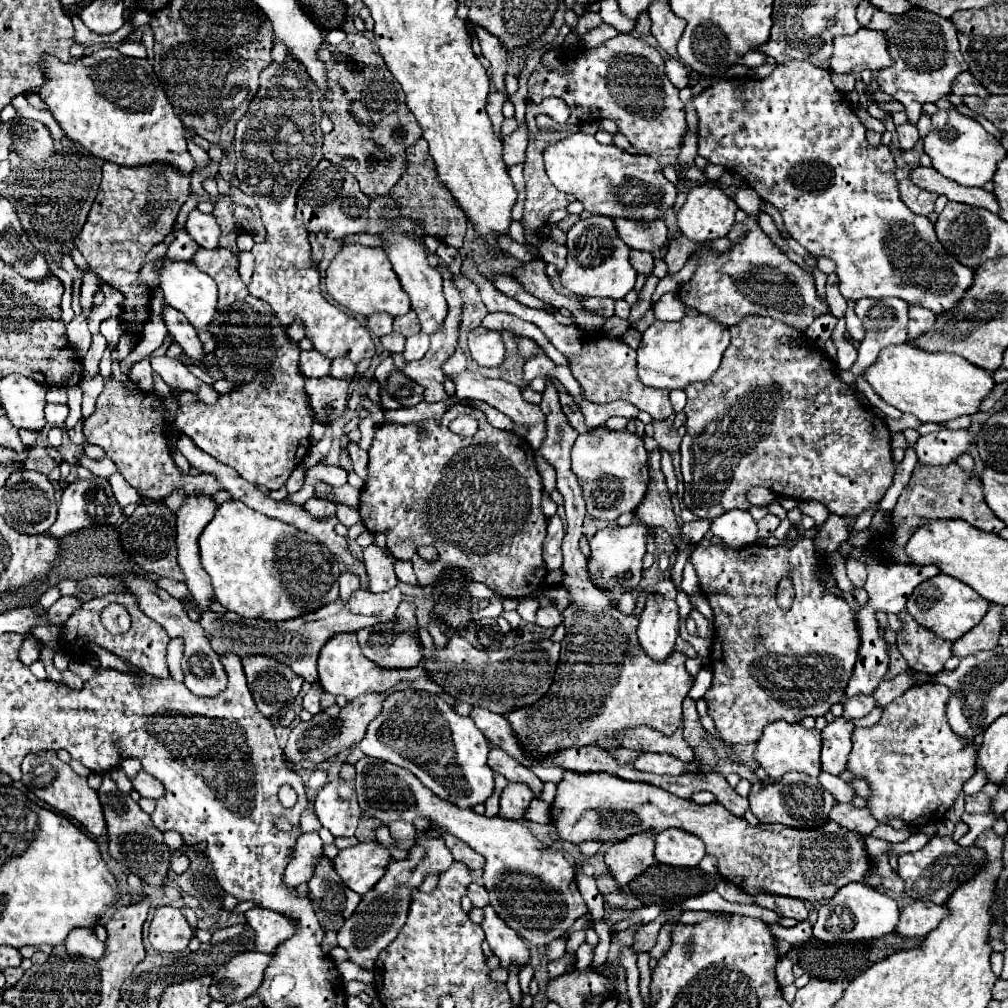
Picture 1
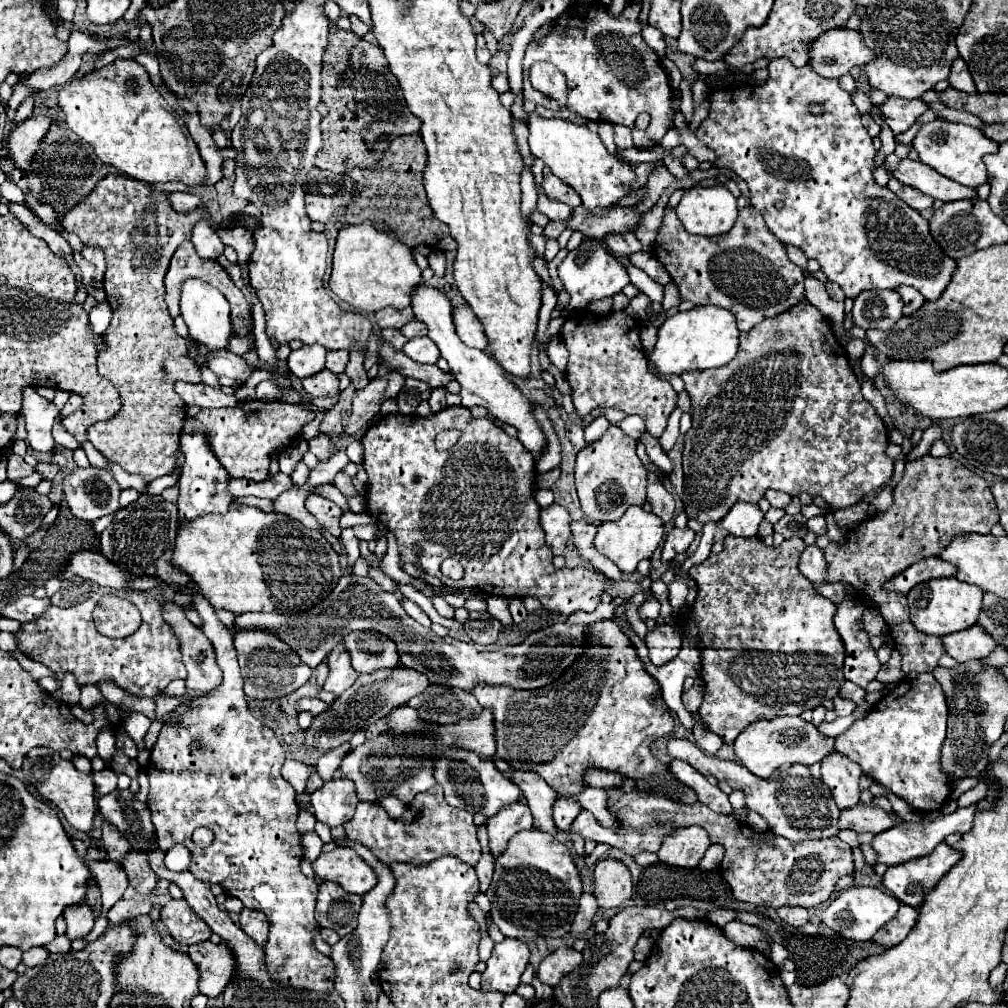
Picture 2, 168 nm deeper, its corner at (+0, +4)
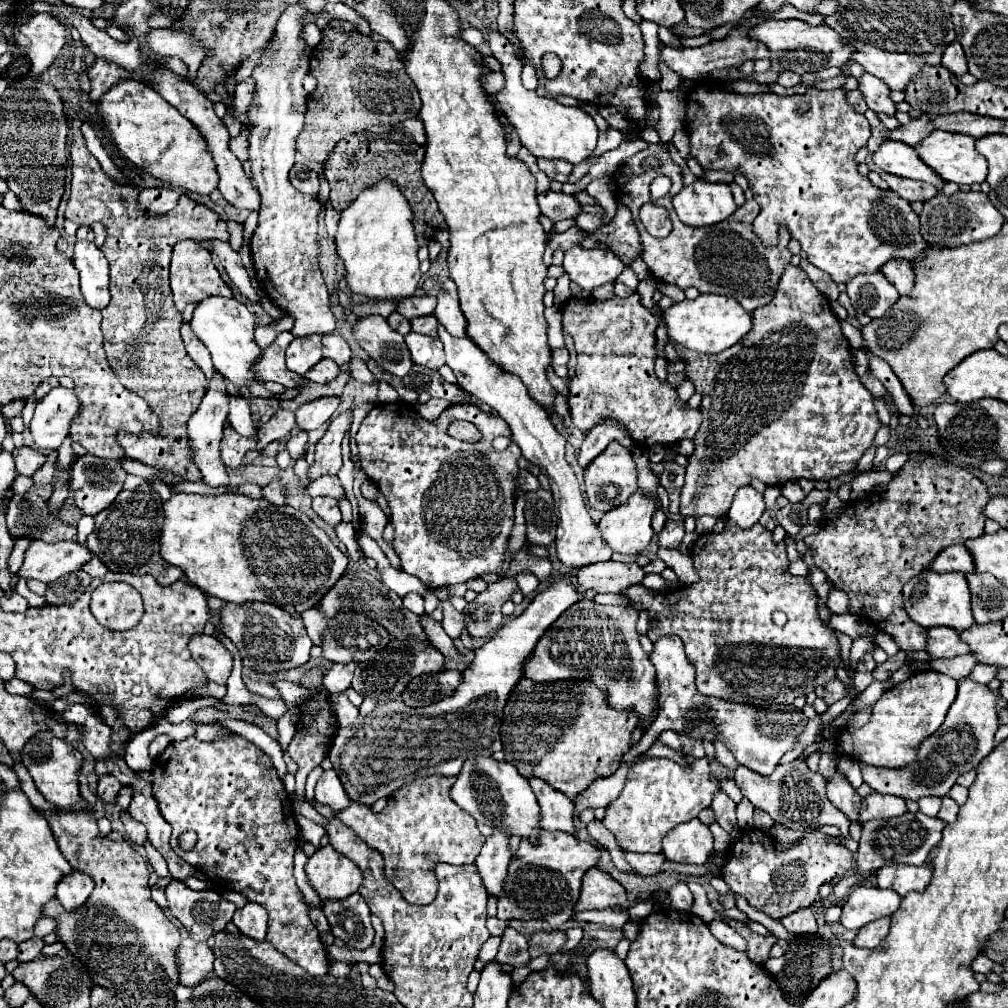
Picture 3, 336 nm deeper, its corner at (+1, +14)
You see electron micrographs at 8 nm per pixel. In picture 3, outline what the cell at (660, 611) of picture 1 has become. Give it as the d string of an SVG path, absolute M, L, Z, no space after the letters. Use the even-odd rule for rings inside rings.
M677 635L659 637L659 641L655 641L653 645L649 659L657 669L657 683L661 691L659 715L649 725L649 729L645 729L641 741L623 756L621 763L633 763L637 755L645 753L653 745L661 731L673 729L677 733L685 731L687 735L699 741L719 739L731 749L739 765L749 767L751 771L761 775L771 775L779 759L797 743L799 735L807 727L807 717L803 715L801 709L793 705L773 705L773 707L749 707L739 703L711 705L711 697L703 697L695 687L695 669L687 661L683 641Z

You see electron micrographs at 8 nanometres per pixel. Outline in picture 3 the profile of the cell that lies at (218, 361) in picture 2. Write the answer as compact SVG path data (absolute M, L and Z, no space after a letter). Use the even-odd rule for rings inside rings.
M291 331L281 333L267 349L261 351L259 361L255 361L253 365L253 373L263 381L277 381L285 387L297 387L301 383L301 375L285 367L285 349L291 341L293 341Z

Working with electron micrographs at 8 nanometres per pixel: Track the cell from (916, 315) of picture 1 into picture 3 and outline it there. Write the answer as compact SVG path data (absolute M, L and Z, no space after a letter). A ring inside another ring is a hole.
M889 261L881 269L883 275L887 275L889 283L899 291L899 295L909 295L915 287L915 271L911 269L909 261Z

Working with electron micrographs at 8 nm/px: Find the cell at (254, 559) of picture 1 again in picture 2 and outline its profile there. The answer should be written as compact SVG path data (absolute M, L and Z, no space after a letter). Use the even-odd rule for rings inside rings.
M232 505L226 515L212 513L192 519L192 523L182 523L178 527L178 537L172 553L172 563L182 569L198 585L198 591L212 603L214 609L226 609L234 615L250 611L276 611L284 615L294 615L312 609L320 603L342 577L338 553L322 537L320 531L304 527L300 521L290 519L280 513L264 513L250 505ZM262 537L262 565L258 539Z

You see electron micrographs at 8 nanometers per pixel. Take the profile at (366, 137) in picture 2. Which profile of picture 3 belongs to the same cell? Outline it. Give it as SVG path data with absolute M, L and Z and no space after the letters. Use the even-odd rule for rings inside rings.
M325 27L321 31L321 41L317 45L317 51L311 57L311 75L317 79L317 89L309 97L307 103L307 113L305 113L305 127L297 139L297 149L299 153L323 167L329 155L333 153L335 145L349 137L349 135L359 135L365 133L371 125L397 125L409 117L419 115L421 101L415 85L407 77L403 63L399 59L399 53L395 53L395 47L387 41L375 41L367 35L361 35L357 31L339 31L333 27Z

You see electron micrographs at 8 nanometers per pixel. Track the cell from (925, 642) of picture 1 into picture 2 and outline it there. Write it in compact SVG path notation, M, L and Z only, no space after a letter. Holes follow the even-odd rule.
M924 455L912 463L906 463L904 477L894 487L894 503L884 513L864 519L856 525L856 529L848 531L844 543L830 543L824 549L828 571L826 581L846 583L858 601L864 603L868 599L870 605L882 613L894 647L902 655L902 671L908 679L934 671L938 659L944 655L944 649L940 637L920 633L912 625L906 595L888 591L884 583L908 569L910 563L938 557L956 533L988 535L996 521L996 503L988 483L982 477L962 467L960 461L952 457Z

